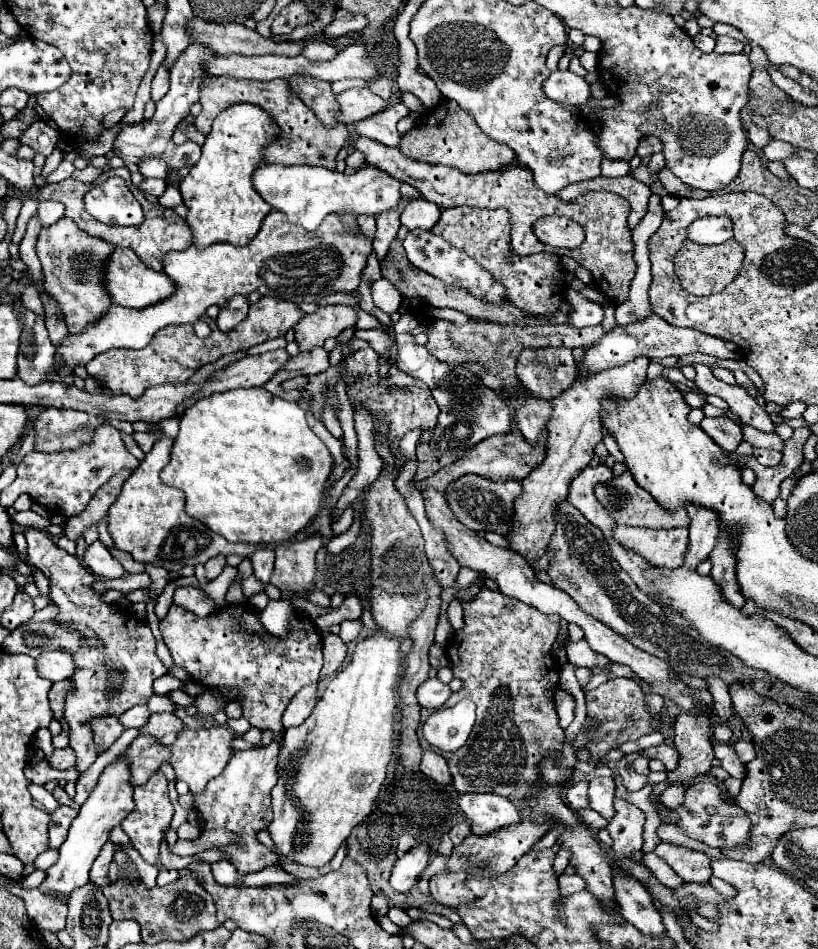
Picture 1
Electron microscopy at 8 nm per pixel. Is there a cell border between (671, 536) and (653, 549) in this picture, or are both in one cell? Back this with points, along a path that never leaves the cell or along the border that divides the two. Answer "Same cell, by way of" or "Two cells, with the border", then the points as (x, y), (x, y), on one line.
Same cell, by way of (662, 544)

